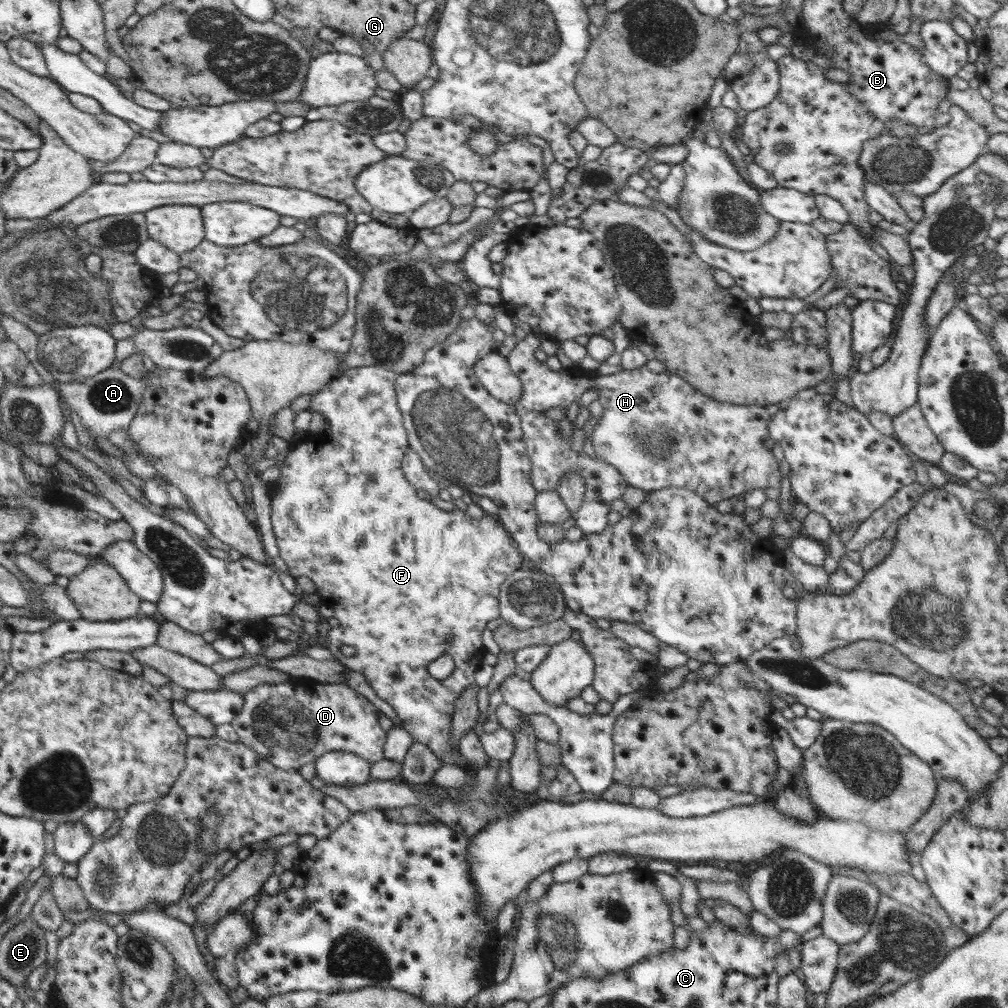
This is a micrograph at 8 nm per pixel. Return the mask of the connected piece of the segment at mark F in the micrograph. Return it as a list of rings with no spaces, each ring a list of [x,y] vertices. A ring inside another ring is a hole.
[[[360,366],[340,372],[338,376],[334,376],[334,378],[330,379],[330,382],[326,384],[326,386],[322,387],[322,389],[320,389],[318,392],[311,395],[308,411],[316,411],[324,415],[324,417],[326,417],[326,423],[328,423],[328,428],[326,428],[326,430],[320,430],[320,432],[308,432],[305,436],[305,439],[302,440],[301,443],[290,444],[290,450],[287,456],[283,458],[284,461],[282,461],[282,465],[280,465],[280,476],[278,477],[278,480],[276,480],[275,482],[267,483],[267,491],[268,496],[270,497],[271,506],[270,516],[272,532],[276,537],[276,542],[279,548],[279,556],[280,558],[282,558],[282,560],[284,560],[286,566],[288,566],[288,570],[290,570],[290,576],[294,576],[295,579],[299,576],[308,576],[308,578],[310,578],[310,580],[312,580],[312,582],[314,582],[314,584],[316,585],[317,591],[315,593],[320,597],[320,600],[322,600],[322,603],[324,605],[330,606],[330,608],[334,610],[334,618],[337,618],[340,622],[340,625],[337,628],[332,627],[332,629],[329,631],[329,640],[326,639],[326,642],[324,642],[324,647],[330,650],[330,654],[334,655],[334,658],[337,662],[340,662],[350,671],[358,672],[367,681],[367,684],[374,690],[377,698],[385,700],[389,704],[389,706],[392,706],[392,709],[396,712],[400,721],[402,721],[403,730],[406,730],[406,732],[410,733],[410,736],[412,736],[413,740],[416,743],[428,747],[442,762],[448,763],[450,765],[460,766],[462,756],[460,755],[459,748],[456,748],[456,750],[452,750],[452,748],[450,748],[451,719],[452,714],[455,710],[455,702],[469,687],[472,687],[475,684],[475,677],[473,675],[482,665],[483,656],[487,654],[487,650],[483,647],[481,632],[485,628],[487,622],[490,622],[490,620],[494,620],[494,618],[498,618],[500,616],[500,587],[502,586],[504,580],[506,580],[506,578],[508,578],[508,576],[510,576],[512,572],[518,570],[520,566],[522,566],[523,556],[518,550],[518,547],[516,547],[514,540],[512,540],[512,537],[502,526],[501,521],[496,515],[485,513],[481,518],[473,518],[470,514],[468,514],[467,511],[461,511],[457,508],[454,508],[454,510],[452,511],[442,510],[441,508],[438,508],[438,506],[436,506],[433,502],[419,498],[418,495],[416,495],[416,490],[414,490],[414,488],[412,488],[412,486],[408,484],[408,480],[406,480],[402,472],[401,464],[405,453],[409,449],[409,445],[407,432],[403,425],[402,413],[400,412],[399,406],[397,405],[395,390],[396,377],[397,374],[395,372],[386,370],[386,368],[382,368],[380,366]],[[342,645],[354,647],[354,649],[357,650],[356,654],[350,658],[342,655],[340,651],[340,647],[342,647]],[[444,653],[452,655],[452,660],[454,661],[454,671],[450,676],[448,676],[448,678],[444,678],[444,680],[436,680],[432,678],[432,676],[430,676],[430,674],[427,672],[427,667],[431,662],[437,660]]]

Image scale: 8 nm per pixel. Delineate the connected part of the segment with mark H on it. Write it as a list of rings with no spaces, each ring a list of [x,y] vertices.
[[[529,333],[523,339],[518,339],[512,352],[505,356],[512,372],[522,382],[522,395],[514,407],[519,412],[546,412],[550,408],[567,410],[569,405],[579,400],[584,392],[590,388],[596,388],[599,392],[597,400],[603,406],[602,418],[597,420],[591,435],[596,457],[614,465],[629,486],[646,492],[670,486],[688,488],[712,505],[754,488],[770,487],[778,490],[781,487],[779,462],[776,461],[772,452],[774,440],[768,434],[768,421],[771,415],[765,406],[718,402],[710,396],[704,396],[694,386],[690,386],[688,382],[672,374],[670,370],[658,374],[650,371],[646,365],[610,375],[602,375],[597,371],[585,371],[582,368],[578,368],[578,372],[575,369],[554,371],[546,362],[534,357],[538,339],[537,334]]]

